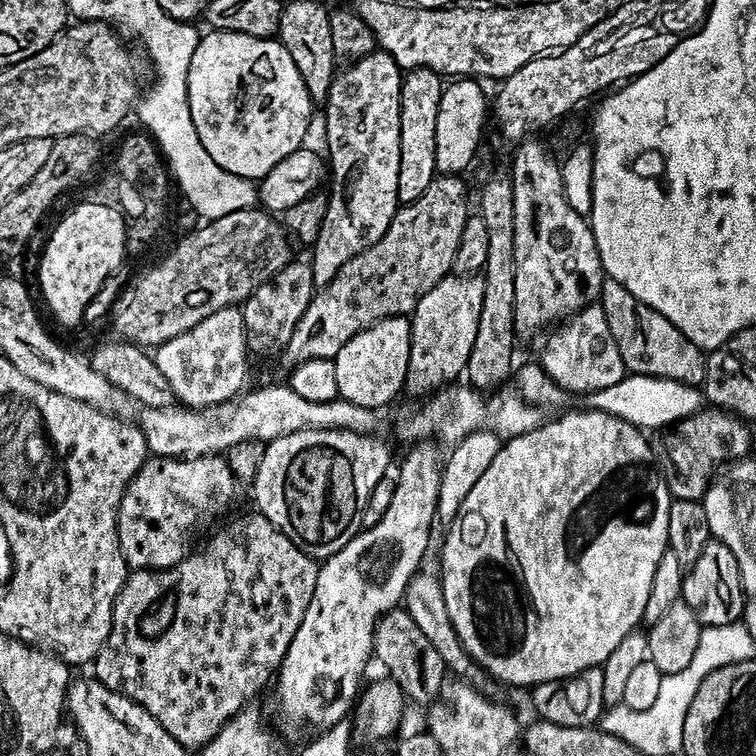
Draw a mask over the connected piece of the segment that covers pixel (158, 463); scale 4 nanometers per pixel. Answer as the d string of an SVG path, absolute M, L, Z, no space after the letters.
M220 454L195 458L152 456L145 460L136 477L129 482L116 515L118 542L129 569L173 568L185 560L188 553L193 551L192 539L203 528L211 529L217 523L215 520L231 506L236 488L238 489L238 481L232 475L227 459Z

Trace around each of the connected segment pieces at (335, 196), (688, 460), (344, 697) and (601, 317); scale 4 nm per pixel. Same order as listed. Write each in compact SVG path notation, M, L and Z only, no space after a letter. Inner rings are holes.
M379 50L366 54L360 60L351 61L347 66L341 67L336 75L332 77L330 92L322 105L322 111L324 111L324 140L328 143L326 164L330 169L330 180L332 176L332 192L329 191L327 193L328 205L326 206L326 214L322 218L322 226L318 230L318 238L310 246L310 252L312 252L310 263L316 288L326 287L330 282L330 278L334 278L334 274L338 274L338 270L342 270L342 266L346 266L346 262L350 262L350 258L354 258L354 254L362 254L362 250L374 246L374 242L381 240L386 234L386 230L390 230L390 222L394 218L397 208L401 207L401 202L398 198L398 154L400 153L398 134L400 133L401 79L402 69L394 62L394 58L390 58L390 54Z
M711 406L701 407L699 412L680 420L675 425L670 446L674 473L667 479L668 492L673 499L701 501L714 476L712 464L724 466L729 462L745 459L751 453L748 451L752 448L752 432L748 428L751 427L732 412ZM676 484L684 484L684 488L676 488Z
M416 442L400 464L400 476L395 477L394 498L382 522L373 528L364 528L354 539L346 542L342 550L328 557L318 567L318 582L314 582L314 598L302 614L302 626L286 650L286 658L280 663L276 692L280 695L280 712L292 724L313 724L316 730L325 730L345 719L353 711L354 701L360 696L360 679L368 668L368 659L373 659L372 643L376 623L387 612L393 611L403 601L404 591L410 578L421 571L428 543L432 540L432 524L437 519L436 503L442 467L442 453L432 442Z
M593 302L581 308L559 326L553 327L544 338L544 349L538 363L565 393L595 394L613 388L625 379L622 354L618 354L618 346L614 346L614 334L610 334L610 326L606 326L606 314L602 314L599 303Z

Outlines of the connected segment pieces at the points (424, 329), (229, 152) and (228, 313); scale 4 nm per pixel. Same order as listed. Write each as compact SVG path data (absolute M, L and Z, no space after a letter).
M483 275L442 277L410 313L410 362L406 366L403 391L428 398L465 375L470 350L478 335L478 314L482 314Z
M212 30L207 34L201 35L198 46L194 50L194 58L190 58L188 101L194 130L198 130L198 138L202 142L202 146L206 146L206 154L210 154L210 158L214 158L214 162L218 162L218 166L222 166L222 170L230 170L230 174L258 182L263 176L270 174L270 170L274 170L274 166L278 166L278 162L282 162L282 158L286 158L286 154L294 154L294 150L301 148L307 141L304 139L308 136L308 127L312 124L312 111L314 111L312 99L306 90L306 82L302 82L302 74L298 74L298 66L294 66L294 58L290 58L290 54L286 54L279 39L219 30Z
M239 307L224 308L202 318L202 322L198 322L193 329L157 347L154 359L173 397L181 405L198 409L208 408L211 404L224 404L245 387L244 375L248 372L250 353L243 311Z

